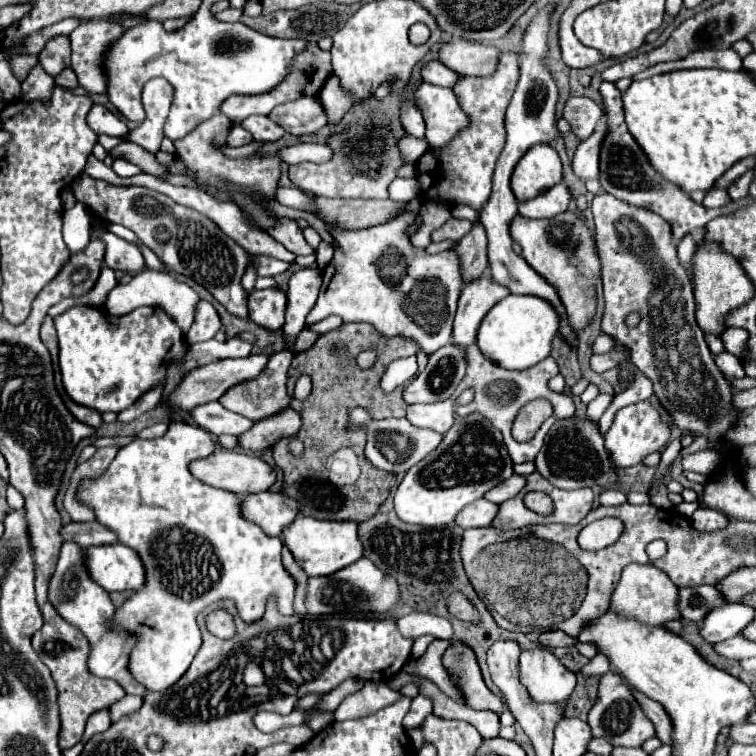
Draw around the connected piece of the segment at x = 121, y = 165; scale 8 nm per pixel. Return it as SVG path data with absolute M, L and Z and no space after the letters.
M117 158L117 160L113 162L113 170L115 170L115 172L117 172L117 176L121 176L121 178L137 176L137 174L141 174L141 172L143 172L139 166L135 166L135 164L127 162L127 160L121 160L121 158Z

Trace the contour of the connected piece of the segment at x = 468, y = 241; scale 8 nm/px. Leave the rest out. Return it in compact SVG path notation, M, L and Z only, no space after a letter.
M473 222L471 232L459 240L455 250L461 256L461 272L463 272L465 282L481 278L483 272L489 268L487 236L481 222Z

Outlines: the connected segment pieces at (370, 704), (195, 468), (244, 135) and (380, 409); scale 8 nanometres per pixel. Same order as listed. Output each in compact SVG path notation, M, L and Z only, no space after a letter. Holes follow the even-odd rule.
M365 682L365 686L347 696L339 708L333 712L335 720L347 720L347 718L359 718L359 716L369 716L392 704L399 698L395 690L391 690L385 682Z
M217 450L215 454L207 458L191 462L191 474L209 486L225 488L243 496L253 494L253 492L265 492L277 480L277 472L265 460L247 452L237 452L237 450Z
M233 126L231 128L231 132L229 132L229 136L227 136L227 144L229 146L245 146L245 144L249 144L251 142L251 134L245 130L245 128L241 128L241 126Z
M343 324L339 330L323 334L313 348L309 348L301 354L295 354L293 364L289 368L287 392L291 396L291 408L301 412L301 418L303 418L303 426L301 426L301 430L297 432L295 438L305 444L305 450L303 450L301 456L293 456L287 448L289 440L283 438L275 444L273 454L275 454L277 466L285 468L285 488L283 488L283 492L297 498L303 504L301 512L305 516L311 516L311 518L317 518L317 520L365 522L365 520L373 518L373 514L379 510L379 506L389 496L389 492L395 484L395 476L385 472L385 470L377 470L365 458L365 454L363 454L365 430L353 430L349 414L351 414L353 408L361 406L373 418L395 418L395 416L399 418L399 416L405 416L405 410L407 410L407 402L403 400L405 386L395 388L389 394L385 394L379 386L379 380L381 380L383 372L387 370L389 362L393 362L397 358L405 358L405 356L417 356L419 368L425 368L427 358L429 358L413 340L385 338L383 334L377 334L377 330L373 330L373 326L369 326L369 324ZM335 346L339 346L345 354L337 354L333 350ZM363 350L377 350L377 354L379 354L375 366L369 368L369 370L361 370L355 362L355 356ZM303 374L311 376L313 390L305 400L295 400L293 398L293 388L295 388L297 378L303 376ZM345 446L351 446L355 450L355 454L359 456L361 476L355 484L343 486L343 488L337 490L337 486L329 482L327 458L335 450L345 448Z

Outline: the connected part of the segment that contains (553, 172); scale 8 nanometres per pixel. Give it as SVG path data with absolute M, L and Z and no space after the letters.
M533 146L515 166L511 188L517 200L529 200L559 184L563 166L559 154L551 146Z

